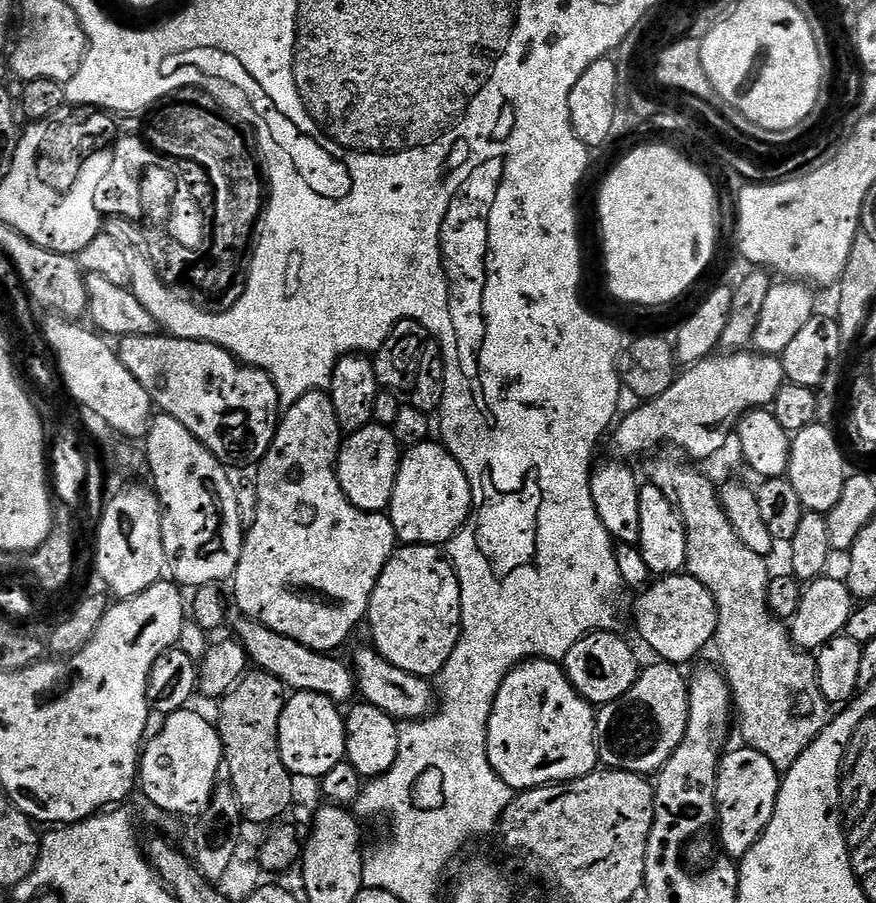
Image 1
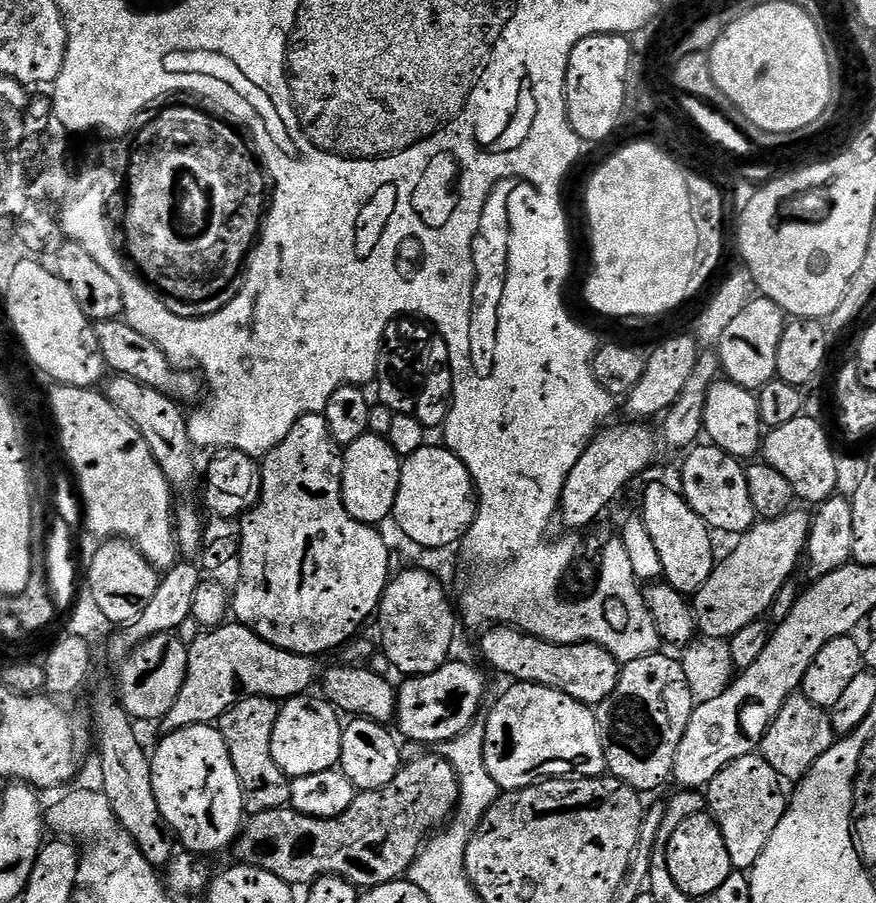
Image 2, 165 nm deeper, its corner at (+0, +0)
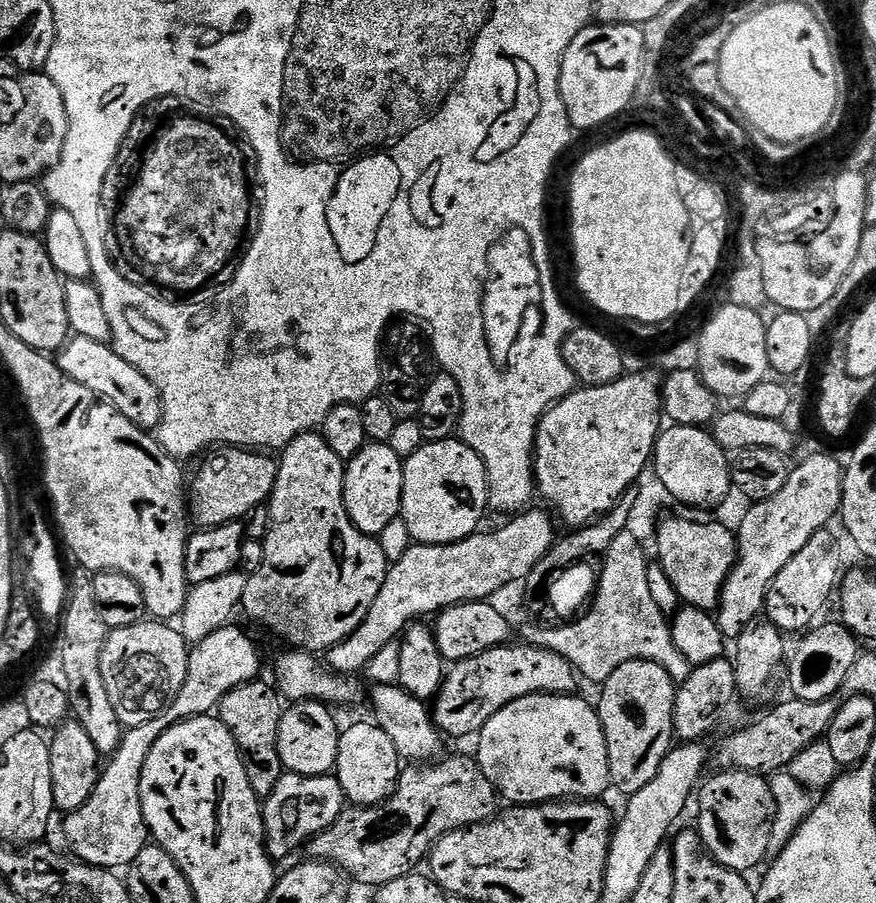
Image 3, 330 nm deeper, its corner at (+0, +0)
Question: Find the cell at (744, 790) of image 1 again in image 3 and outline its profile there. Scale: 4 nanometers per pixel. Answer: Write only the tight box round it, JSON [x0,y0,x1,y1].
[698,770,776,874]

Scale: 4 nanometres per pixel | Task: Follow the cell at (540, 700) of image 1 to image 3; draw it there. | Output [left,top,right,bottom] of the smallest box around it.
[474,694,610,806]

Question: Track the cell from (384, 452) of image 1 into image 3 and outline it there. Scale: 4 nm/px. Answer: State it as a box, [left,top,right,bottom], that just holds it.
[344,442,404,538]

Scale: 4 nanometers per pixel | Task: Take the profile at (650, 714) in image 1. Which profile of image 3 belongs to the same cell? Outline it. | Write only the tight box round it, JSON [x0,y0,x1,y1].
[598,660,677,797]

